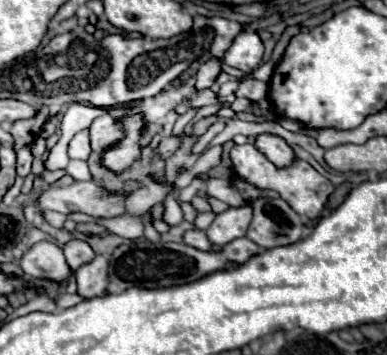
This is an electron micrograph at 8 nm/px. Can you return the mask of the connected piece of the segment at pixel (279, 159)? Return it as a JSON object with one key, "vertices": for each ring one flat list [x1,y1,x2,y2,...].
{"vertices":[[259,135,257,141,255,141,255,147,261,153,265,153,269,157,269,161,273,161,277,167,287,167,295,159,291,147,275,135]]}

